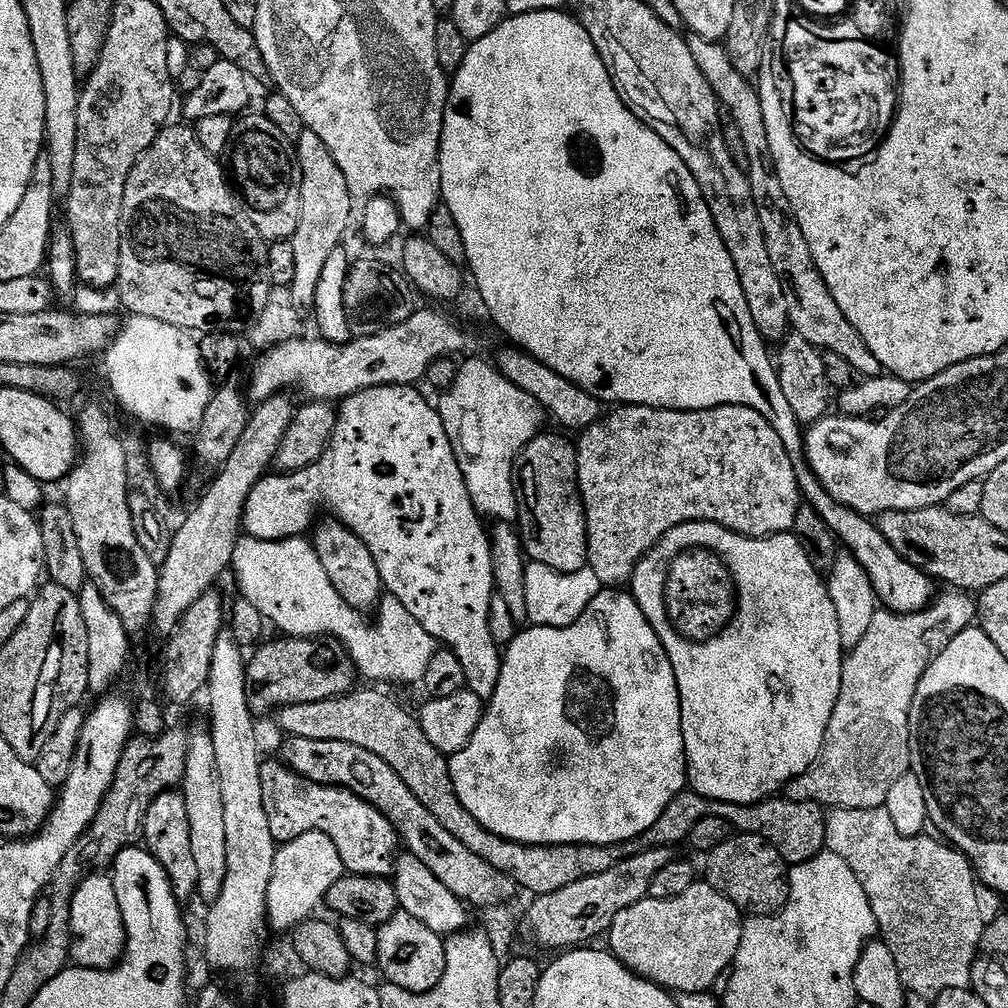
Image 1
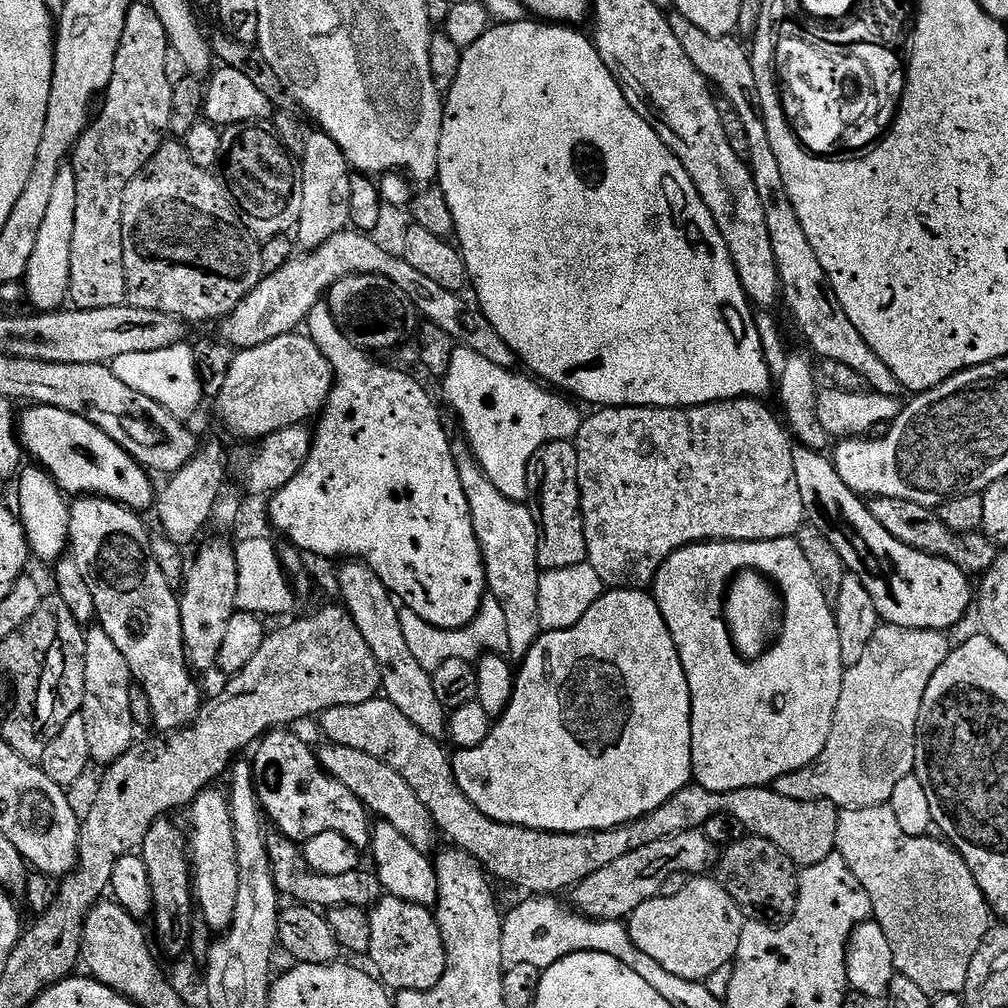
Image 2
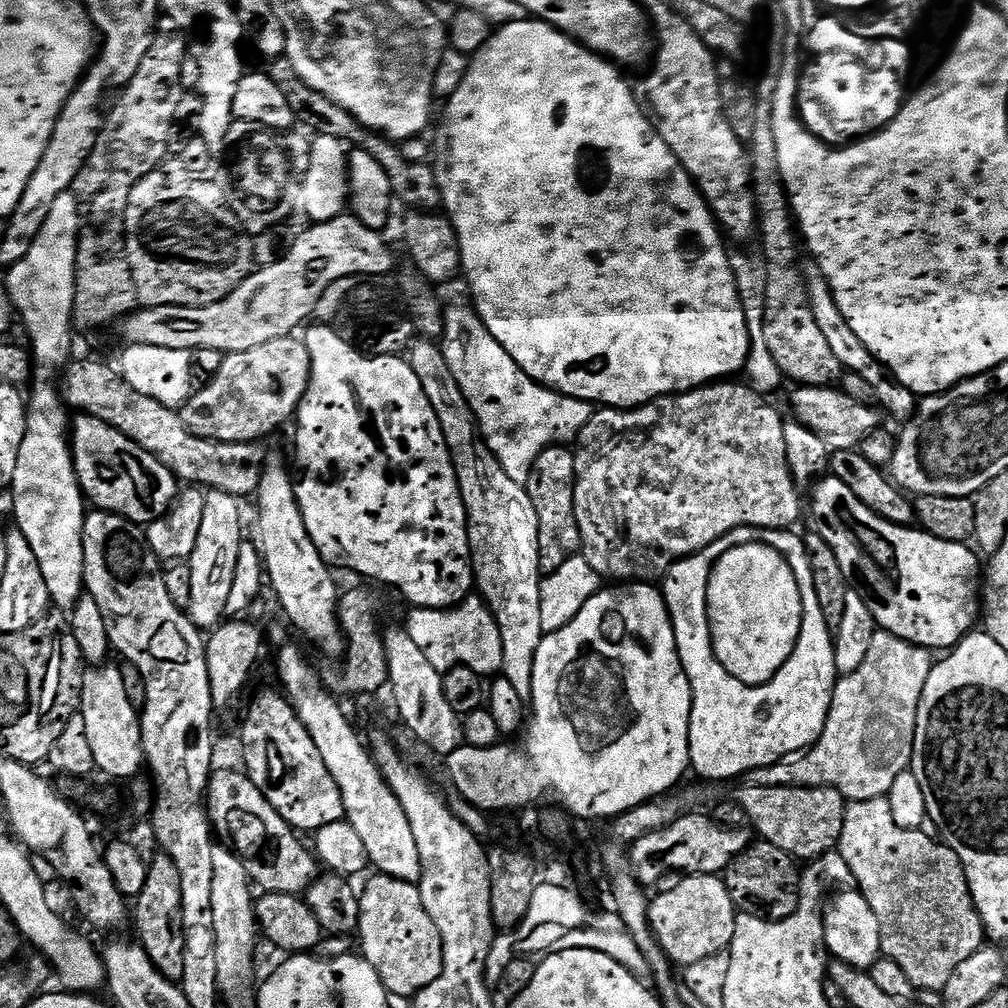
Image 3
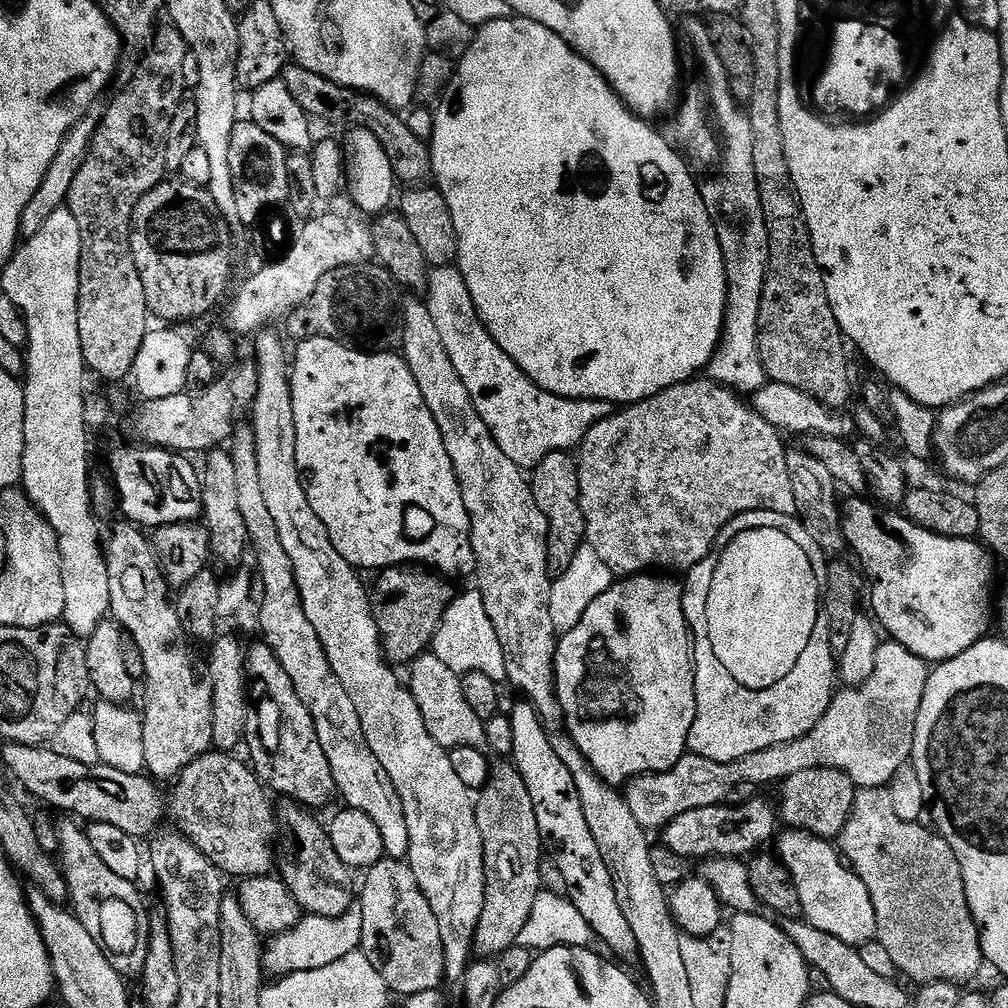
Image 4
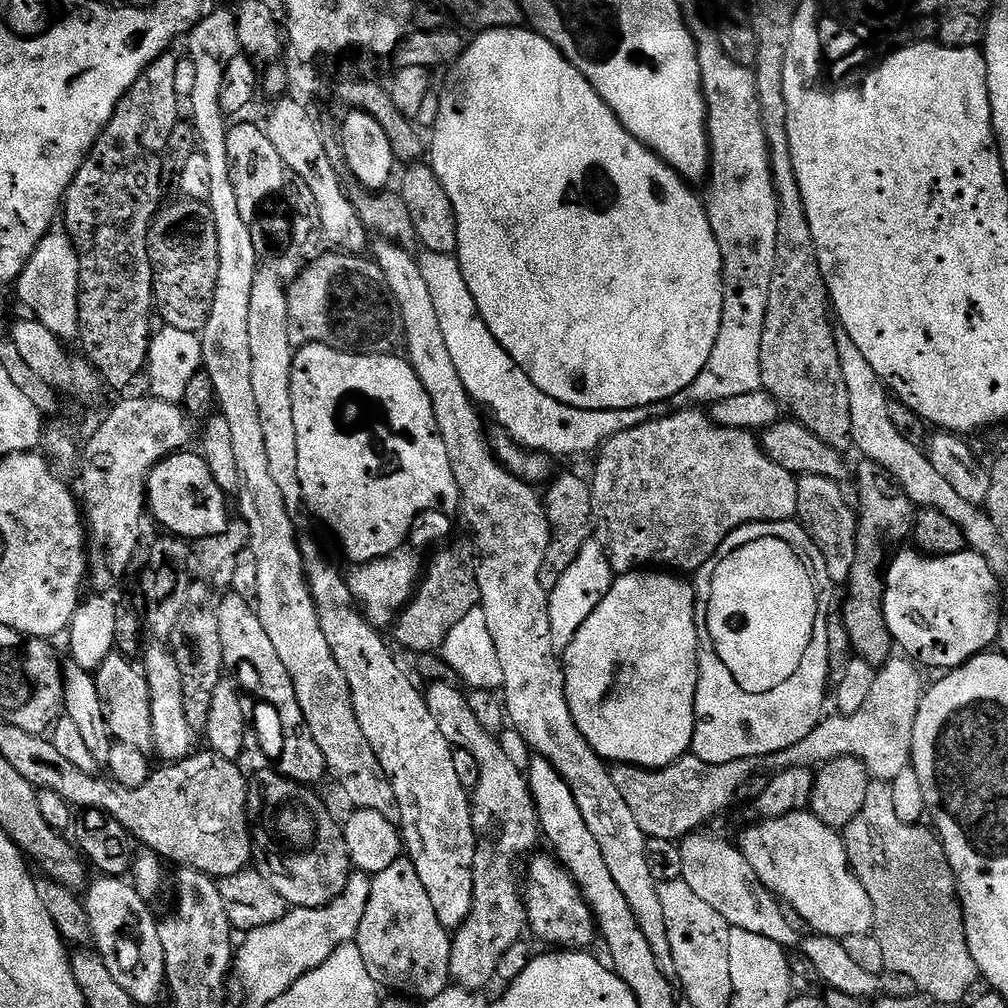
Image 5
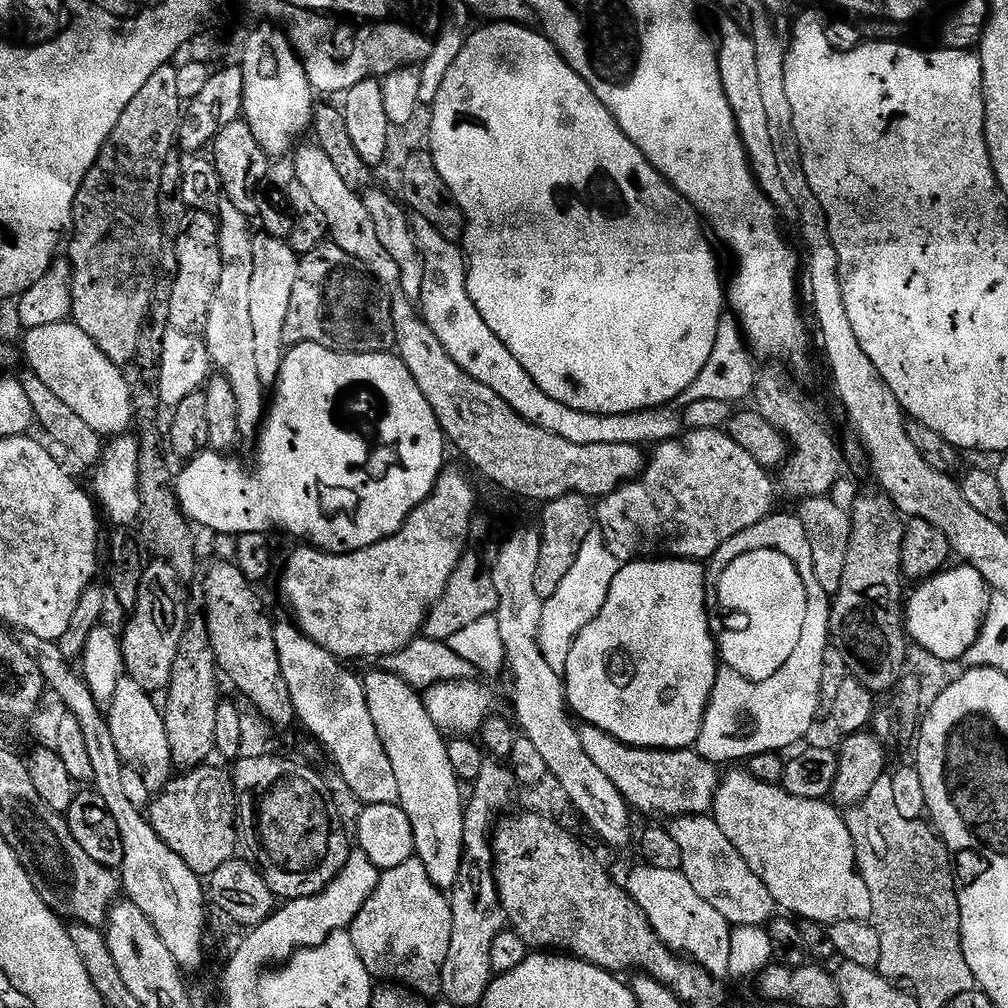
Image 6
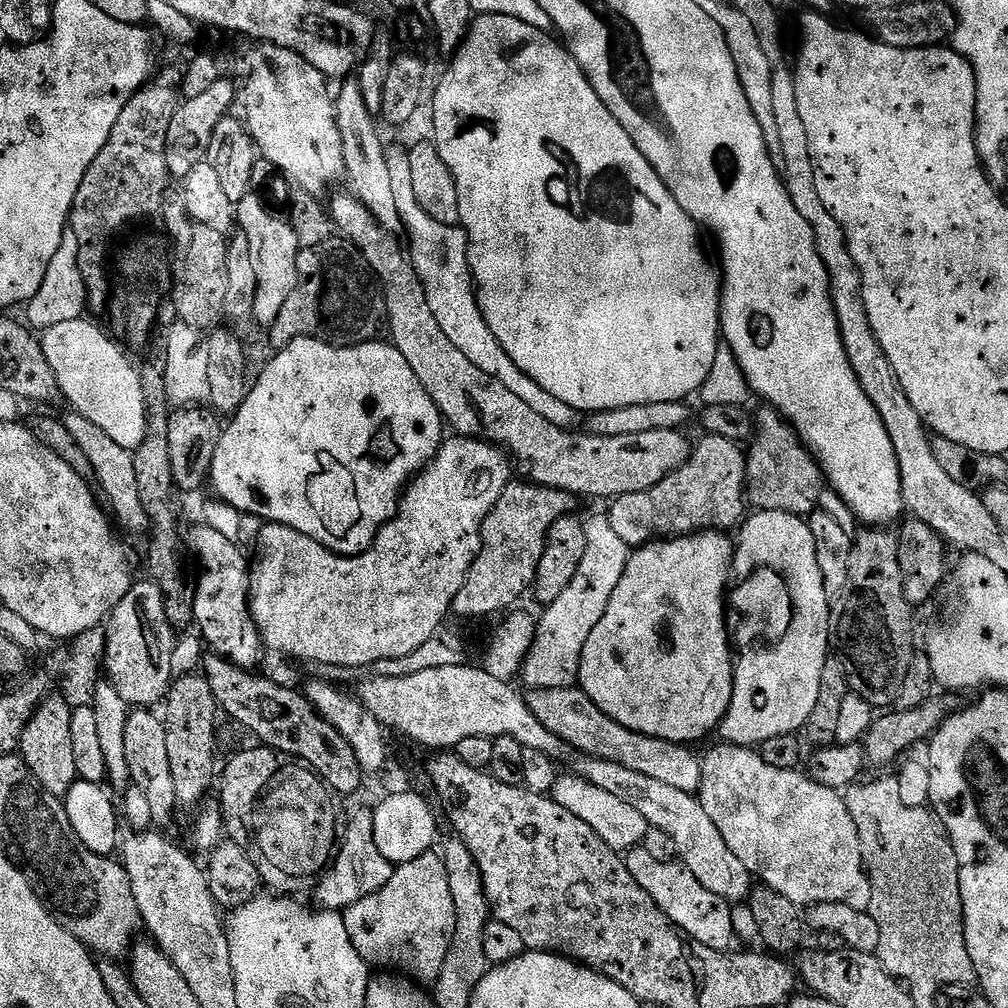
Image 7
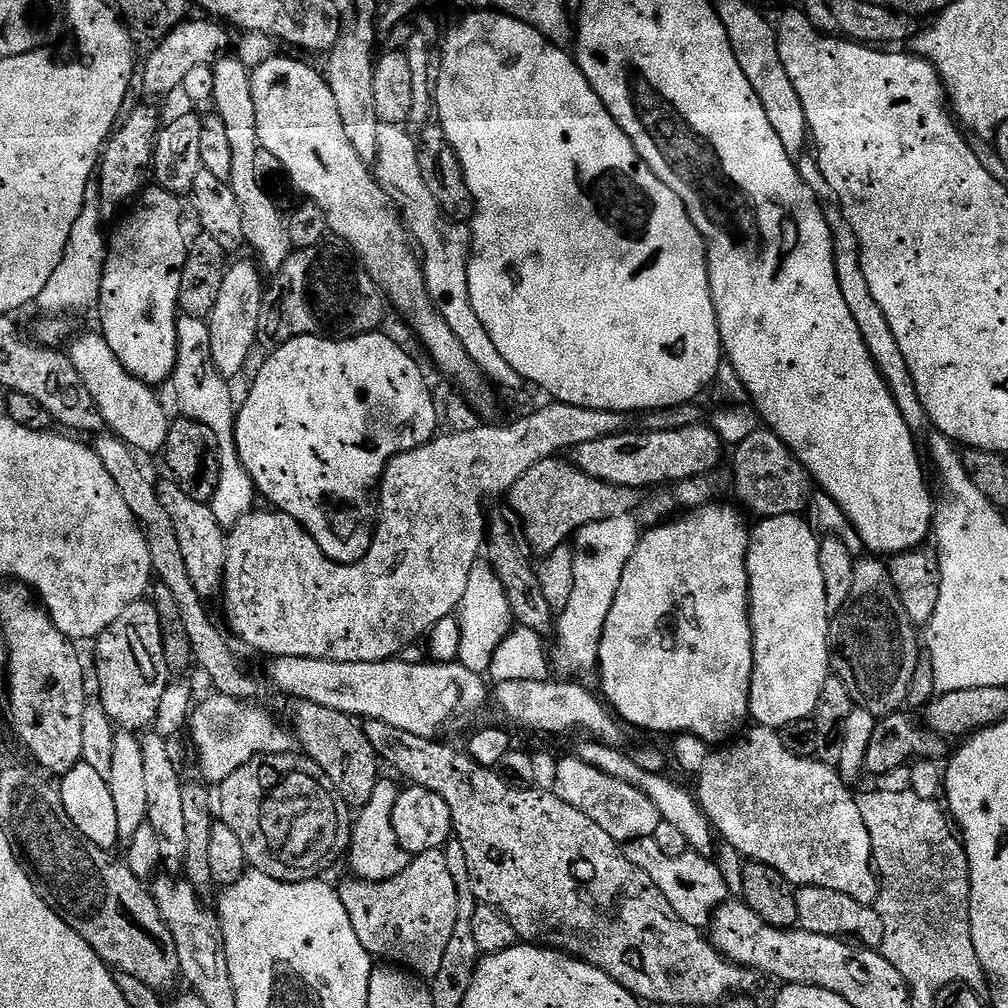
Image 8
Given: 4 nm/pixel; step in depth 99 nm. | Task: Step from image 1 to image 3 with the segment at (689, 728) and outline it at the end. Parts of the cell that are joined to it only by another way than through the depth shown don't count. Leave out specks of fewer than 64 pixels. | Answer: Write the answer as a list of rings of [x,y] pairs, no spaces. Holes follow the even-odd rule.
[[[735,528],[718,542],[712,543],[693,556],[677,559],[662,582],[664,600],[667,610],[673,618],[684,615],[688,628],[681,627],[676,633],[676,645],[680,661],[684,667],[686,678],[690,678],[692,687],[692,713],[690,714],[690,768],[694,773],[705,776],[708,780],[732,780],[735,776],[747,777],[749,772],[774,766],[779,760],[808,751],[818,742],[822,730],[826,726],[826,718],[830,714],[830,706],[834,698],[838,673],[834,662],[833,641],[830,639],[828,624],[823,618],[805,618],[798,638],[798,646],[794,646],[794,654],[778,670],[778,674],[765,684],[750,685],[738,682],[730,674],[726,674],[726,666],[718,662],[712,645],[712,631],[708,625],[708,590],[714,570],[715,555],[719,555],[730,544],[739,540],[752,540],[758,536],[758,528]]]

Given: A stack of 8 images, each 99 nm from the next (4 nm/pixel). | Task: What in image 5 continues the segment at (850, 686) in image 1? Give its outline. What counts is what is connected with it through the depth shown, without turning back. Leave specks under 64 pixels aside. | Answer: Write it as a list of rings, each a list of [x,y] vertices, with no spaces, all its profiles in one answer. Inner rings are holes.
[[[907,658],[896,659],[889,659],[888,663],[877,671],[874,690],[870,698],[866,698],[862,710],[849,716],[832,714],[829,720],[828,717],[821,719],[816,728],[810,730],[806,738],[802,738],[802,742],[767,757],[766,764],[769,764],[772,770],[805,768],[822,765],[839,756],[853,756],[855,760],[864,763],[869,777],[885,782],[896,779],[912,762],[914,722],[918,718],[922,695],[921,669]],[[685,754],[665,768],[638,768],[635,764],[617,764],[611,769],[614,786],[622,794],[634,822],[645,837],[679,842],[695,833],[711,816],[727,810],[736,800],[736,791],[746,778],[761,771],[761,761],[735,760],[725,764],[707,764],[697,756]]]

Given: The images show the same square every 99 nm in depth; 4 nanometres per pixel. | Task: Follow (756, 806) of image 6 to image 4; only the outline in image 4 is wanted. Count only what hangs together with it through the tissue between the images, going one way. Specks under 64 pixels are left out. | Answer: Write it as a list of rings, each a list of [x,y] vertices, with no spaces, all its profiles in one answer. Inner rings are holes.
[[[784,830],[775,844],[775,855],[798,890],[800,910],[810,926],[853,946],[876,940],[876,911],[874,902],[870,902],[870,890],[866,890],[866,882],[845,863],[833,841],[811,836],[803,830]]]

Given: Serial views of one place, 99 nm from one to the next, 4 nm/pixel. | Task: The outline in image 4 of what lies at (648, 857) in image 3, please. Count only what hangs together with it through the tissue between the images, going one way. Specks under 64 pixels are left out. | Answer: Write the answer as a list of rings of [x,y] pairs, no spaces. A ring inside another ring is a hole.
[[[757,798],[742,806],[728,807],[727,803],[702,806],[698,810],[688,810],[680,814],[662,830],[663,847],[669,848],[685,862],[703,862],[717,858],[748,858],[759,853],[768,839],[777,835],[778,812],[768,800]]]

